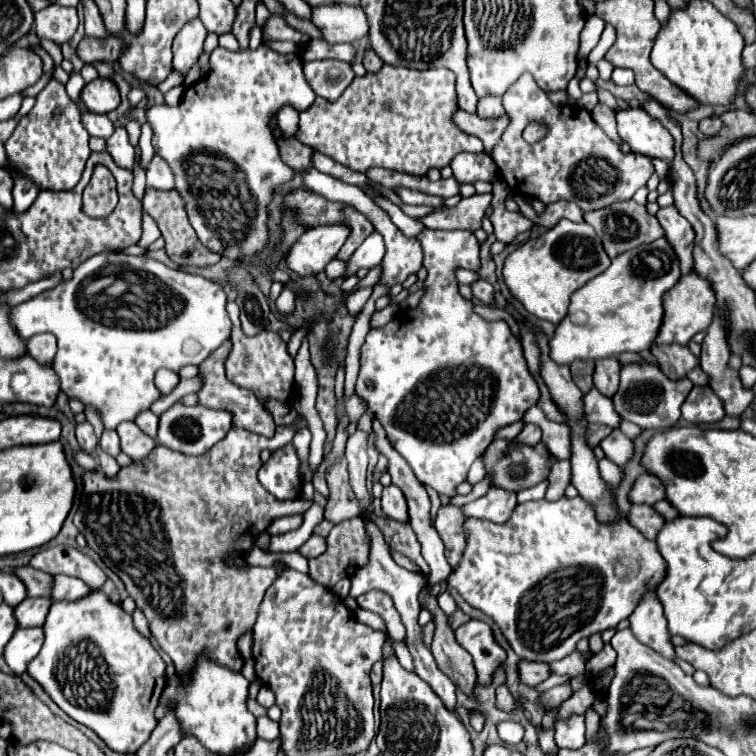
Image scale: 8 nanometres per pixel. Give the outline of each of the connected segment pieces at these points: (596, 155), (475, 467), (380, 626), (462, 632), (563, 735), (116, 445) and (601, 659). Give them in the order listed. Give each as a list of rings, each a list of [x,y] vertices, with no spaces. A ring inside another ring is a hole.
[[[524,73],[504,93],[502,101],[510,117],[510,125],[504,131],[502,141],[492,151],[492,157],[504,183],[514,193],[524,193],[546,205],[566,199],[578,203],[584,211],[594,211],[604,209],[614,201],[632,199],[632,195],[644,187],[654,173],[650,157],[632,151],[624,153],[620,145],[594,123],[586,109],[578,105],[552,105],[528,73]],[[530,121],[548,125],[548,135],[534,145],[526,143],[522,137],[522,131]]]
[[[482,453],[482,455],[472,463],[470,473],[468,473],[468,479],[466,479],[466,481],[474,485],[474,483],[478,483],[484,475],[486,475],[486,473],[484,473],[484,453]]]
[[[357,608],[355,611],[355,617],[360,622],[372,627],[375,630],[386,632],[386,625],[384,621],[375,613],[365,609]]]
[[[468,621],[456,631],[456,641],[472,655],[476,667],[476,685],[492,685],[492,677],[498,667],[506,661],[506,651],[496,643],[492,629],[484,621]]]
[[[584,715],[568,717],[568,721],[558,721],[554,727],[554,741],[558,747],[578,749],[586,743],[586,725]]]
[[[104,431],[100,437],[100,449],[106,451],[108,455],[116,457],[120,453],[120,439],[116,431]]]
[[[606,643],[603,649],[592,656],[590,661],[586,664],[586,675],[593,675],[599,673],[610,666],[613,666],[616,661],[617,653],[611,646]]]

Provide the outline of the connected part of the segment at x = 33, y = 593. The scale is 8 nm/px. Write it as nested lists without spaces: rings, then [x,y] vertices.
[[[30,565],[16,569],[16,575],[26,585],[28,597],[52,597],[52,581],[54,581],[52,575],[36,571]]]

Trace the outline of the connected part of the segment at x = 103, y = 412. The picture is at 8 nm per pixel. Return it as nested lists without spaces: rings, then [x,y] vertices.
[[[98,253],[94,257],[90,257],[88,261],[84,261],[78,269],[74,269],[74,277],[68,281],[68,283],[60,283],[56,285],[54,289],[48,289],[40,295],[36,295],[34,299],[30,301],[24,301],[20,305],[16,305],[12,309],[12,315],[10,315],[10,321],[12,325],[16,327],[16,331],[20,333],[20,337],[26,341],[30,339],[32,335],[36,333],[52,333],[56,335],[58,339],[58,353],[54,357],[54,371],[60,379],[60,391],[66,393],[68,399],[78,399],[84,403],[84,407],[94,407],[102,419],[102,425],[104,429],[116,429],[118,423],[122,421],[128,421],[128,419],[136,419],[138,413],[142,413],[144,409],[150,409],[150,405],[160,399],[162,393],[157,389],[154,383],[154,376],[158,369],[166,367],[166,369],[172,369],[172,371],[180,371],[184,365],[200,365],[212,351],[216,351],[222,341],[231,336],[232,323],[228,319],[228,313],[226,313],[226,293],[222,291],[222,287],[210,279],[204,279],[200,275],[192,275],[192,273],[186,273],[186,271],[174,271],[174,269],[168,269],[164,263],[158,263],[146,255],[142,257],[132,257],[132,255],[126,255],[126,253]]]

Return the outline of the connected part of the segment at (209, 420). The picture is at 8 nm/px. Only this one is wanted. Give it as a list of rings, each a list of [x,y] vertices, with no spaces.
[[[172,405],[166,413],[160,415],[160,427],[158,427],[158,443],[164,447],[170,447],[174,451],[186,453],[186,455],[200,455],[208,451],[214,443],[218,443],[228,429],[232,427],[232,415],[228,411],[214,411],[206,409],[202,405],[186,407],[186,405]]]

